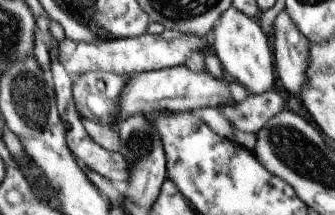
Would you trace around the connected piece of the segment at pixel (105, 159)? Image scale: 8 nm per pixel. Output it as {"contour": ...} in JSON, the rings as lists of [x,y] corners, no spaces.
{"contour":[[[39,16],[35,19],[36,26],[44,32],[49,34],[50,39],[50,49],[49,58],[50,58],[50,69],[49,73],[53,80],[53,91],[55,92],[55,103],[57,106],[57,113],[60,117],[60,120],[63,122],[63,127],[65,128],[65,143],[69,148],[71,154],[74,154],[77,160],[84,162],[89,170],[96,171],[101,177],[104,177],[107,181],[110,182],[127,182],[129,179],[129,168],[126,164],[126,161],[123,159],[123,156],[118,152],[108,152],[103,148],[100,148],[89,136],[86,134],[84,127],[80,123],[80,117],[77,114],[75,109],[74,101],[71,97],[71,84],[70,78],[68,78],[68,73],[62,68],[62,65],[58,62],[55,53],[55,46],[57,43],[58,36],[51,34],[48,30],[48,24],[50,19],[43,16]]]}

